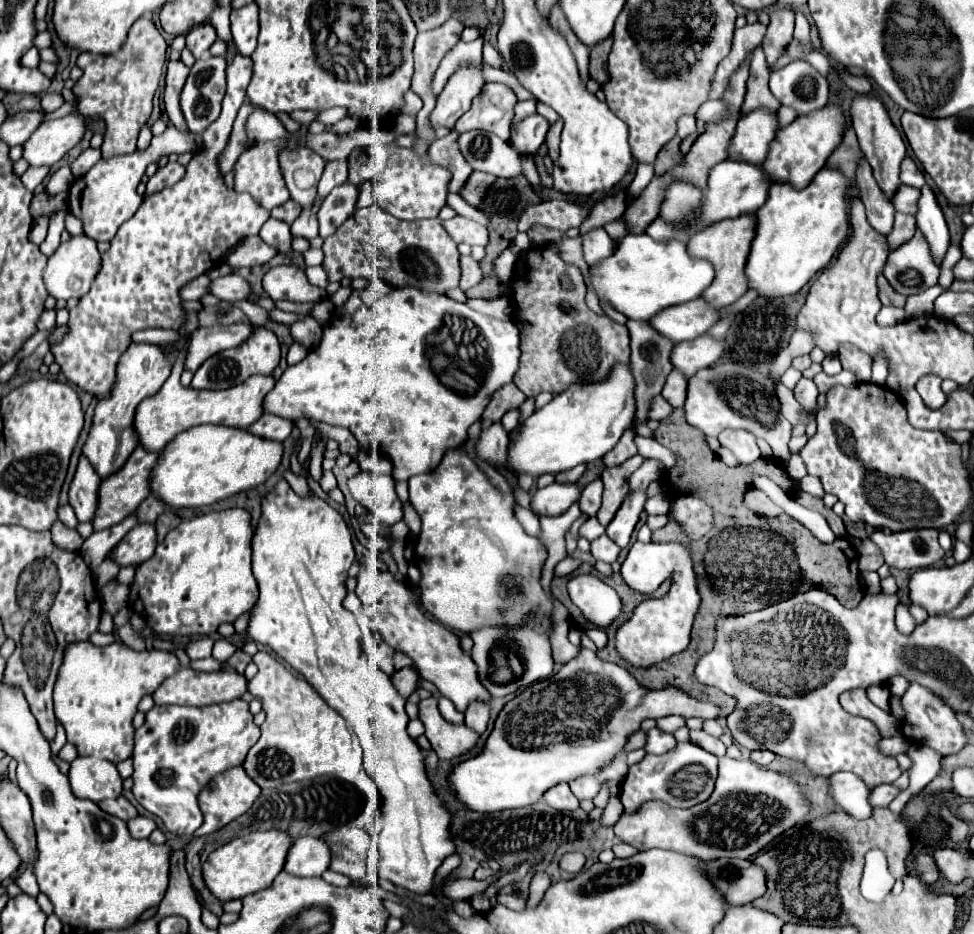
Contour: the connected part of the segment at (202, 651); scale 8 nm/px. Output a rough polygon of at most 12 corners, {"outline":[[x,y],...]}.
{"outline":[[212,636],[190,640],[184,650],[190,660],[208,658],[214,646]]}

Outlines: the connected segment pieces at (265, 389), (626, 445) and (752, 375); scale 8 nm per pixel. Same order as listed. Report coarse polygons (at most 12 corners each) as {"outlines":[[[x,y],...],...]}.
{"outlines":[[[191,334],[162,390],[134,418],[140,444],[160,452],[176,434],[264,414],[274,376],[228,390],[180,384]],[[632,428],[620,444],[602,458],[606,468],[618,466],[638,454]],[[738,362],[688,380],[684,412],[706,436],[744,428],[788,466],[792,424],[776,380]]]}

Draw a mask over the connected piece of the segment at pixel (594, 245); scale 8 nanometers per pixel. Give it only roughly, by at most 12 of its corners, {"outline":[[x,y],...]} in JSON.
{"outline":[[604,228],[584,236],[584,258],[590,266],[612,254]]}

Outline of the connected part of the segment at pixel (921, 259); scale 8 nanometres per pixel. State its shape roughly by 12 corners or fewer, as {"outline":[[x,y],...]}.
{"outline":[[924,236],[888,254],[882,274],[912,296],[938,282]]}

